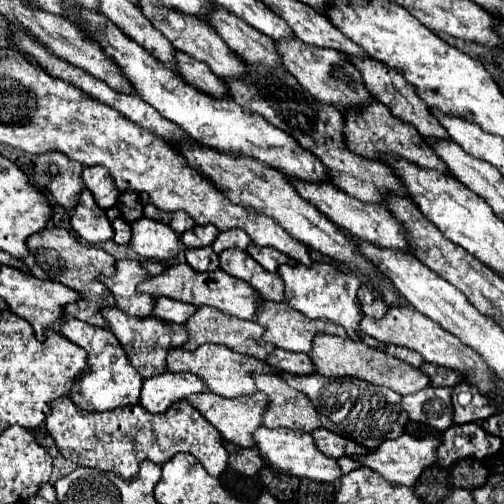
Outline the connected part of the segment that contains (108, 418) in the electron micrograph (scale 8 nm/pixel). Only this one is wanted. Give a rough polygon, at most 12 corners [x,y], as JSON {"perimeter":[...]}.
{"perimeter":[[69,396],[45,426],[63,458],[121,478],[193,454],[215,478],[221,434],[185,400],[95,414]]}

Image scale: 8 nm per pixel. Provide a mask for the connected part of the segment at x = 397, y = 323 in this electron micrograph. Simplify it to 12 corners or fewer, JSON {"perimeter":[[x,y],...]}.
{"perimeter":[[411,304],[377,320],[361,334],[407,346],[459,370],[493,404],[503,404],[491,368],[459,338]]}

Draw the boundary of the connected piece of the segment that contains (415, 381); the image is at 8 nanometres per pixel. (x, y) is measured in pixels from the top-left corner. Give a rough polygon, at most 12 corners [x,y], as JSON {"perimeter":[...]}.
{"perimeter":[[321,334],[309,356],[323,376],[353,376],[401,396],[431,378],[361,340]]}

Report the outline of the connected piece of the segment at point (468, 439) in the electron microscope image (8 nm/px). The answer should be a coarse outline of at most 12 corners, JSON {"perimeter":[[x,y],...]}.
{"perimeter":[[479,422],[443,432],[439,466],[497,454],[503,440]]}

